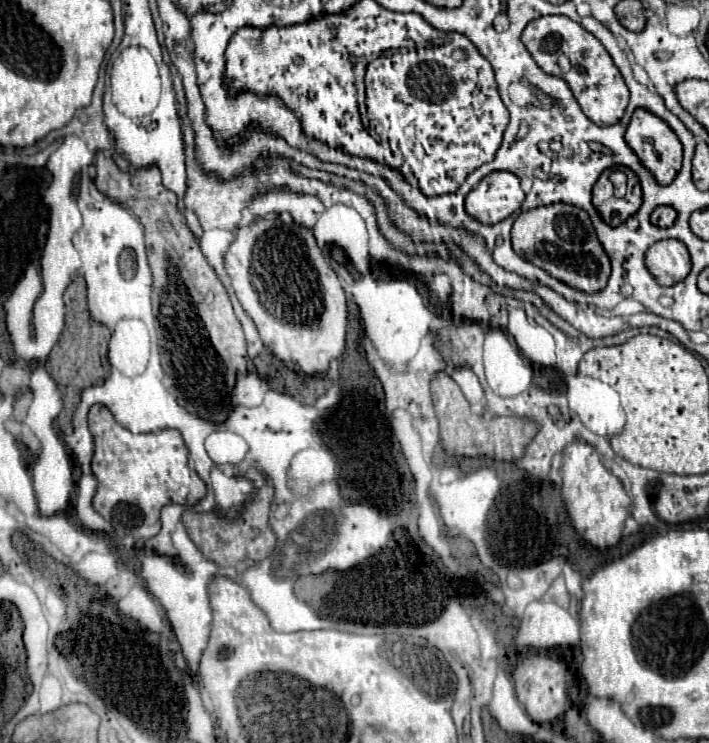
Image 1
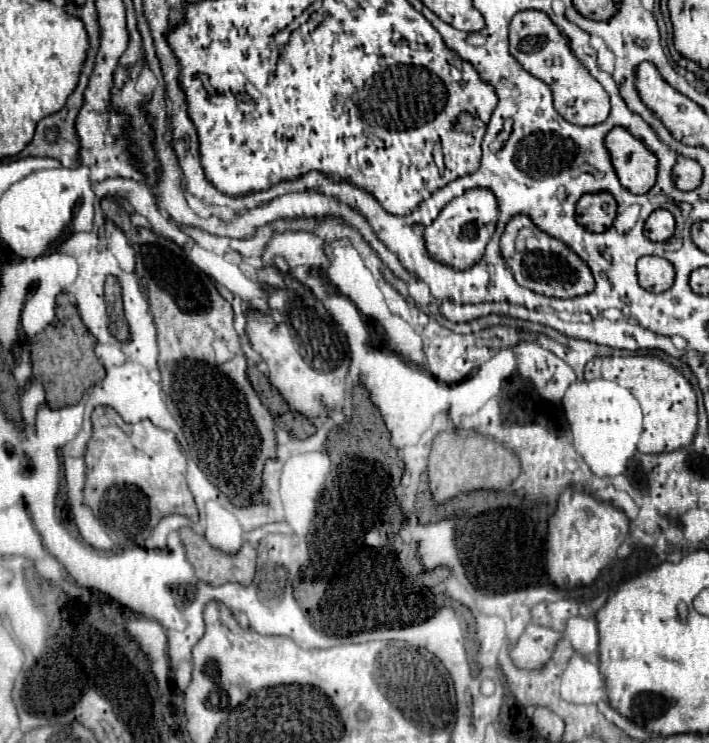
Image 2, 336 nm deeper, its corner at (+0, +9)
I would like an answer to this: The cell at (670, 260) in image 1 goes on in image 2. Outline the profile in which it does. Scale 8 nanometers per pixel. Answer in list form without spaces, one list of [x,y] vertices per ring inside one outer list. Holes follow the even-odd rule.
[[[643,256],[637,262],[639,284],[649,292],[665,292],[675,282],[675,268],[663,256]]]

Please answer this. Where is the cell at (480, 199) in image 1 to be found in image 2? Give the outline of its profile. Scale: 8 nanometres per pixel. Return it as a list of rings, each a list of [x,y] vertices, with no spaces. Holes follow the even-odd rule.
[[[471,188],[459,198],[453,198],[437,216],[437,220],[425,228],[425,246],[431,256],[437,256],[443,264],[453,268],[469,268],[475,264],[483,252],[487,242],[491,240],[499,216],[499,204],[495,194],[489,188]]]

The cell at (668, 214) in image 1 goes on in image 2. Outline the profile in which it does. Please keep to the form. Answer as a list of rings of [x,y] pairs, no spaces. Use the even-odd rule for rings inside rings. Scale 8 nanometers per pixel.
[[[655,210],[645,222],[645,236],[653,242],[665,242],[673,236],[675,218],[669,210]]]

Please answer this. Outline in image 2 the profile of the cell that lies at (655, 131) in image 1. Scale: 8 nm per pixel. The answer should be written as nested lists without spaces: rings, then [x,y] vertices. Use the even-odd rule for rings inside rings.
[[[613,128],[605,138],[605,146],[625,188],[635,194],[647,194],[655,186],[657,156],[627,128]]]

